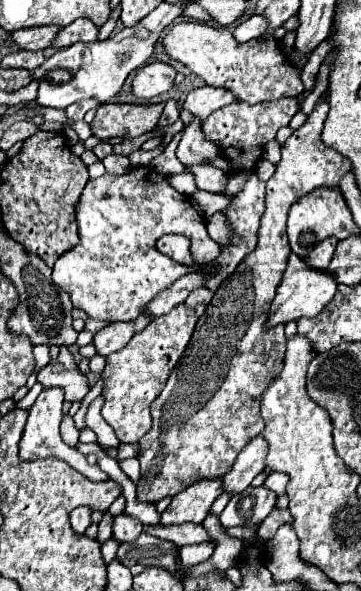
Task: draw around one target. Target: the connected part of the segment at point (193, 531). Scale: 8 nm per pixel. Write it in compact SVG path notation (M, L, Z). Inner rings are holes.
M146 524L144 532L152 534L152 536L158 536L162 540L170 540L176 546L200 544L200 542L212 540L202 524L184 524L184 526L180 526L180 524L178 526L152 526L152 524Z

